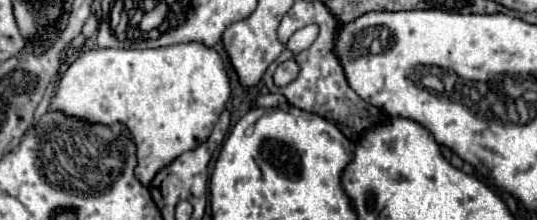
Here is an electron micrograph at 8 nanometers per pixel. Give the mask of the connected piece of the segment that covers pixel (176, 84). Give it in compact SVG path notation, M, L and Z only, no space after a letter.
M180 43L160 49L88 49L60 75L58 87L50 101L52 111L76 117L88 123L112 125L122 123L130 129L136 143L136 179L148 187L154 175L170 165L178 155L204 143L218 121L230 97L230 83L222 57L200 43Z

